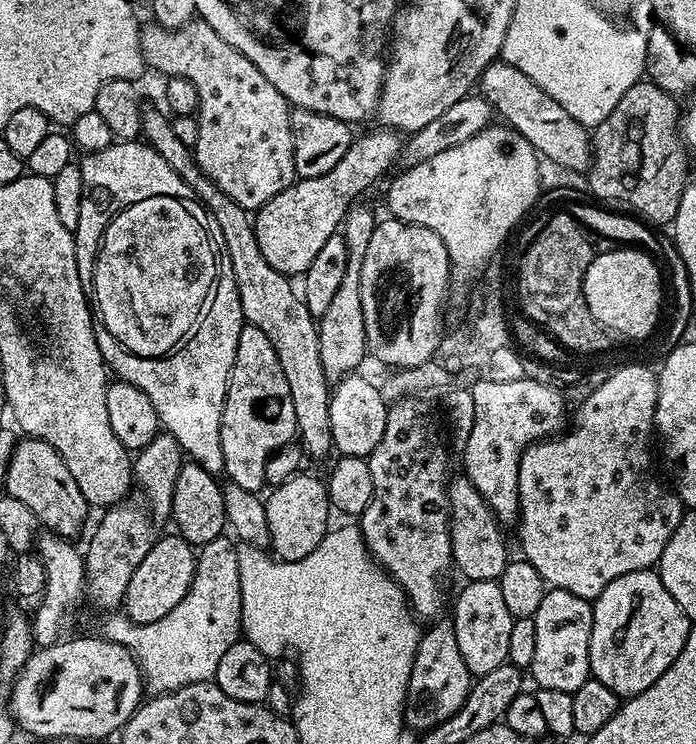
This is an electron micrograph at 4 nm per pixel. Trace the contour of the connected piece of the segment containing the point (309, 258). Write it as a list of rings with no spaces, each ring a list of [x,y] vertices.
[[[379,130],[380,132],[368,132],[365,136],[357,135],[352,141],[350,150],[330,174],[318,174],[318,178],[297,179],[296,183],[291,184],[282,194],[274,194],[270,202],[266,202],[255,213],[254,223],[256,225],[256,237],[258,246],[262,249],[262,258],[274,266],[282,275],[289,278],[299,277],[314,262],[318,250],[329,238],[337,235],[341,231],[344,223],[344,215],[348,209],[357,203],[358,198],[371,184],[376,184],[392,168],[395,160],[399,161],[402,156],[402,136],[395,130]]]

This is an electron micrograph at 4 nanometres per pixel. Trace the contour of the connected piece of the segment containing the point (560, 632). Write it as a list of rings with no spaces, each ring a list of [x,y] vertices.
[[[549,587],[535,614],[534,662],[530,676],[536,679],[535,687],[546,690],[576,692],[582,682],[590,679],[590,630],[592,604],[561,588]]]

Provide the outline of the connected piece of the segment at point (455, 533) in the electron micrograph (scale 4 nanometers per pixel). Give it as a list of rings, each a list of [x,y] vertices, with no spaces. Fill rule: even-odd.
[[[463,474],[453,475],[448,482],[448,511],[452,522],[452,563],[455,571],[464,575],[465,581],[499,581],[502,570],[506,570],[510,559],[505,529],[497,520],[478,490]],[[504,531],[504,532],[503,532]]]

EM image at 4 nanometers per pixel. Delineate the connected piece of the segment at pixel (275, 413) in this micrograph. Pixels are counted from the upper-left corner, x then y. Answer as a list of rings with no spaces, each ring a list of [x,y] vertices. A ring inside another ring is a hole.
[[[245,323],[242,334],[238,334],[238,354],[230,374],[220,427],[227,479],[242,486],[242,490],[259,493],[260,487],[266,484],[266,462],[279,448],[293,443],[296,435],[294,398],[290,398],[290,386],[286,374],[282,374],[282,362],[278,362],[270,338],[254,325]]]

